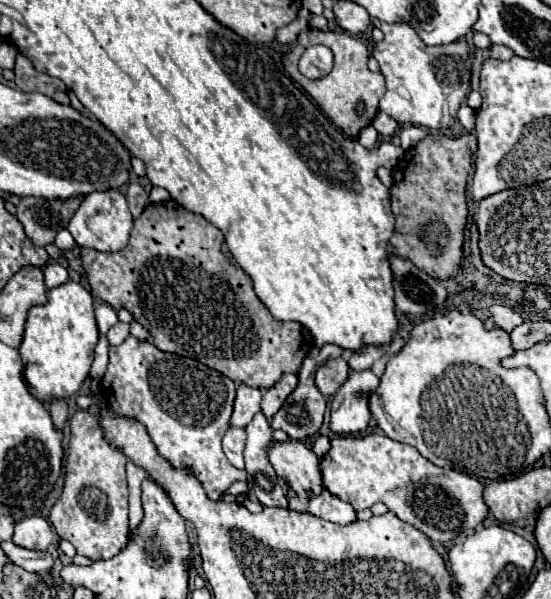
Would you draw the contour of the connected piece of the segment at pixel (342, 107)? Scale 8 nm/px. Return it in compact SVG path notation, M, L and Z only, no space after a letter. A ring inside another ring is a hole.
M309 29L307 33L301 33L299 39L297 39L297 47L289 53L283 55L283 65L285 69L289 71L289 75L319 103L319 107L327 113L327 117L343 129L343 133L349 137L349 139L357 139L359 137L359 131L367 125L373 123L377 111L379 111L379 99L383 97L385 93L385 79L381 73L371 73L367 69L367 59L369 59L369 51L367 47L353 35L345 33L345 31L319 31L319 29ZM311 45L325 45L333 51L335 55L335 65L333 65L333 71L319 79L319 81L311 81L307 77L303 77L297 69L297 61L303 53L303 49L311 47ZM359 103L365 103L365 113L359 115L357 113L357 105Z

